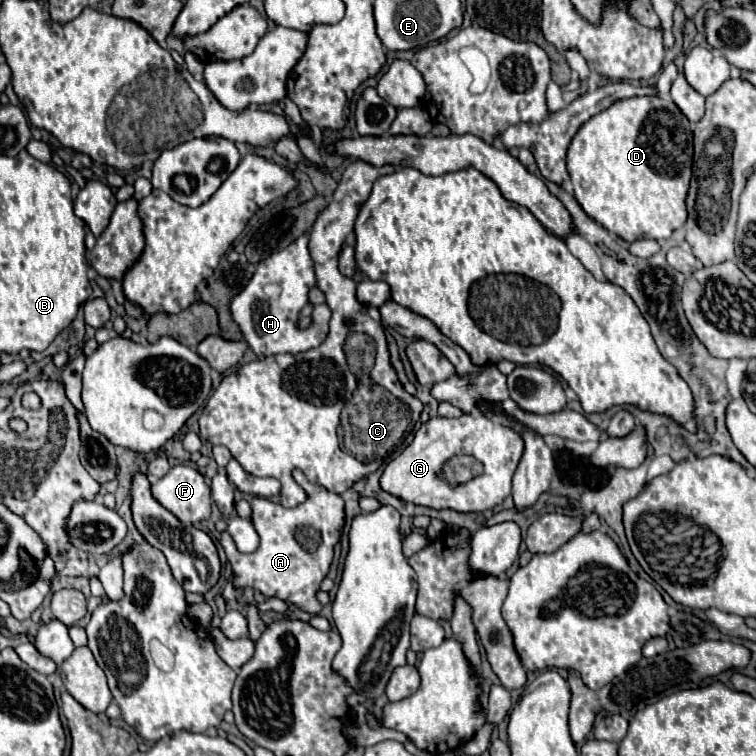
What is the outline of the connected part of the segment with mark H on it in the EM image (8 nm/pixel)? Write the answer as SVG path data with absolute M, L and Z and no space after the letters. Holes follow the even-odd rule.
M301 235L295 243L277 251L263 259L257 265L255 275L251 277L249 285L231 301L231 313L237 321L245 341L253 349L257 357L269 357L275 353L303 353L317 345L321 345L329 331L331 309L327 305L313 307L313 325L307 331L297 327L299 311L309 303L309 289L315 287L315 267L309 255L309 237ZM265 287L279 287L277 293L265 293Z

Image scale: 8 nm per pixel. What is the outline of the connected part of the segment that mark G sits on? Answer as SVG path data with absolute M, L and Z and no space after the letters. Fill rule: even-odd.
M475 411L463 413L459 419L431 417L427 423L419 427L411 445L407 445L405 451L385 467L381 487L387 493L415 505L425 505L433 509L455 509L465 513L487 511L503 503L505 497L511 495L511 477L517 469L521 455L523 455L523 439L501 419L485 417ZM441 467L445 477L441 475Z

